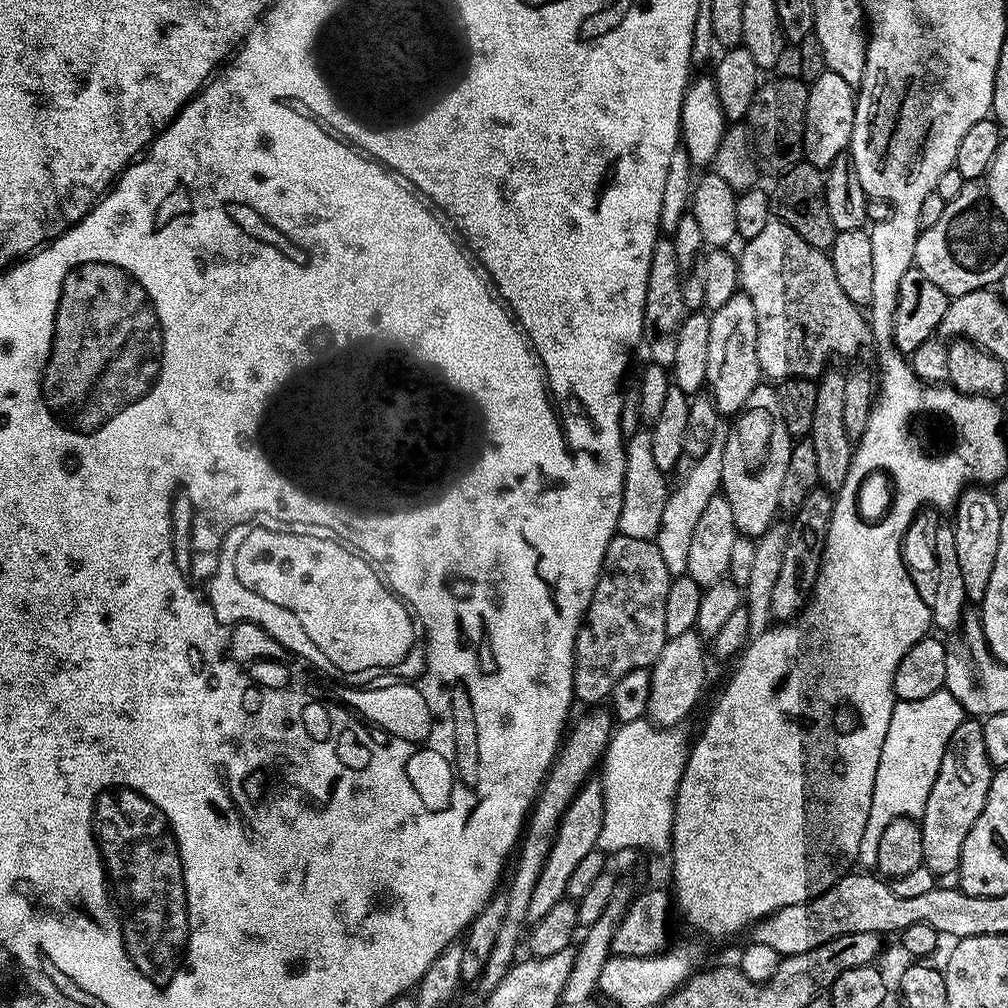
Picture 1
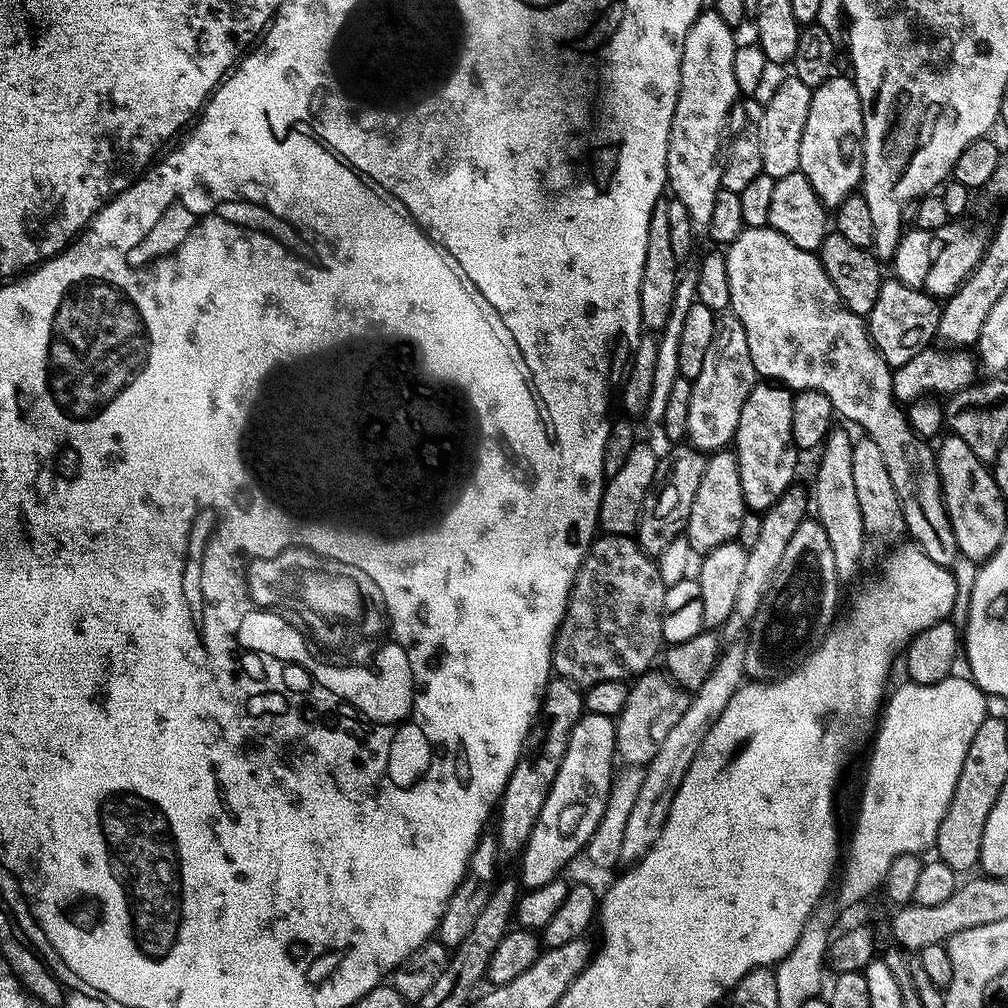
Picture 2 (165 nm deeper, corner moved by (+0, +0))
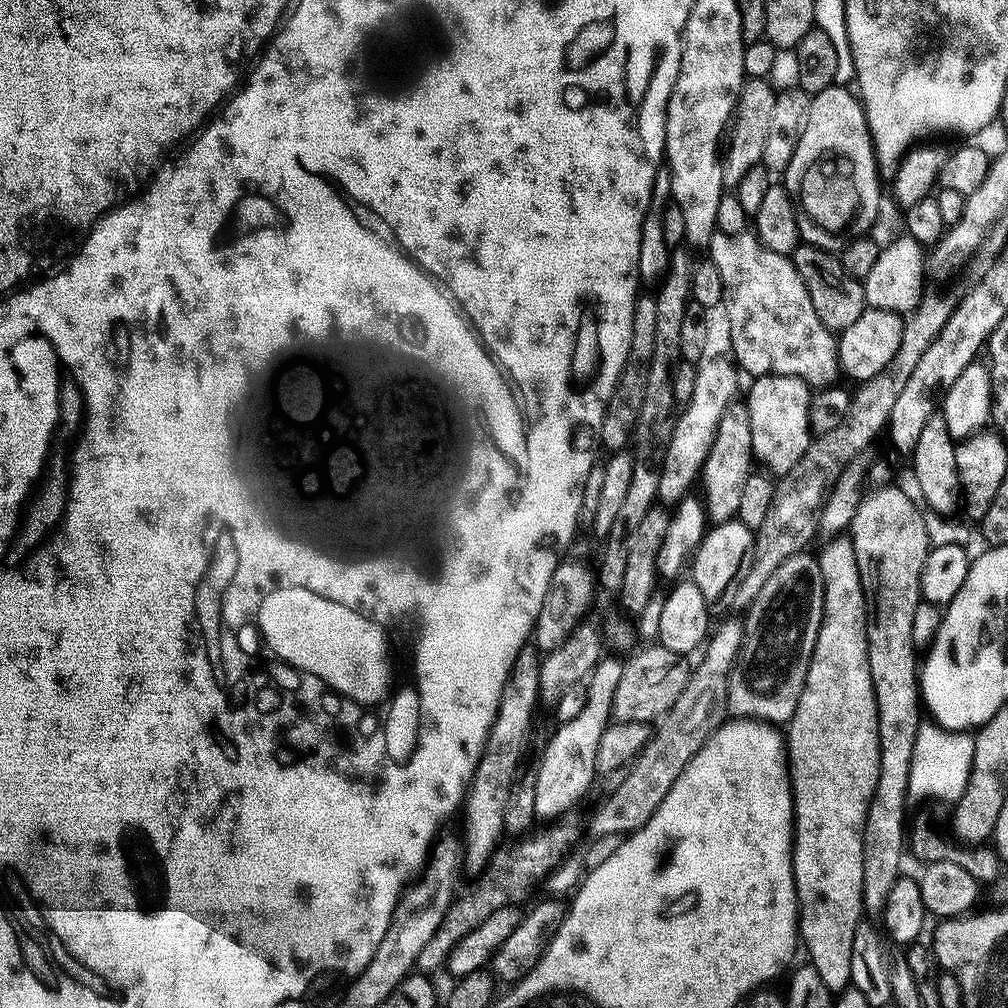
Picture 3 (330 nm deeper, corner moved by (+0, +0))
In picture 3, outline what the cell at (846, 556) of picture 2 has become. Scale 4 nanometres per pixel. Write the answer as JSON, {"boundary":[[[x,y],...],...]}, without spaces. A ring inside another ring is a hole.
{"boundary":[[[836,534],[824,544],[824,549],[818,552],[824,579],[824,609],[822,622],[818,630],[818,638],[814,642],[814,654],[810,658],[810,666],[806,674],[806,682],[802,686],[802,694],[798,698],[798,706],[791,720],[786,724],[786,751],[790,763],[789,779],[792,782],[792,815],[794,817],[794,835],[792,838],[792,869],[796,883],[796,907],[798,909],[798,936],[802,948],[808,951],[807,963],[826,982],[829,992],[839,994],[852,982],[850,974],[850,949],[854,947],[854,930],[862,923],[865,915],[862,902],[862,838],[866,826],[866,814],[870,810],[870,798],[874,798],[874,790],[878,786],[878,770],[880,769],[880,747],[878,746],[878,702],[874,698],[874,682],[870,678],[870,658],[868,657],[868,607],[864,601],[862,578],[858,570],[858,558],[854,554],[851,535]]]}

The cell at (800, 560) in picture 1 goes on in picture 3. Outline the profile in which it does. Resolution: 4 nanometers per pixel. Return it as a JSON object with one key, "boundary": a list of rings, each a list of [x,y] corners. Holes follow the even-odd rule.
{"boundary":[[[805,550],[786,558],[774,574],[762,586],[762,590],[751,604],[747,605],[748,616],[743,617],[744,637],[736,663],[728,676],[728,711],[733,717],[762,720],[774,726],[791,720],[806,682],[810,658],[814,654],[814,642],[822,622],[824,609],[824,579],[822,566],[811,551]]]}

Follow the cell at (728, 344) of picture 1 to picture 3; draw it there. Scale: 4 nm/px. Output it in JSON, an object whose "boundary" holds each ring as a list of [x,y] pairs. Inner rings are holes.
{"boundary":[[[728,354],[712,355],[705,355],[704,359],[696,364],[694,394],[690,402],[683,405],[681,412],[684,413],[681,416],[679,413],[671,425],[672,437],[668,440],[668,449],[665,450],[664,456],[662,455],[660,469],[659,499],[661,501],[679,502],[689,495],[692,483],[695,485],[700,479],[700,471],[704,468],[706,454],[710,454],[710,446],[716,437],[718,422],[722,422],[722,414],[726,414],[726,410],[731,408],[737,399],[736,387],[740,384],[741,373],[738,371],[735,359]]]}

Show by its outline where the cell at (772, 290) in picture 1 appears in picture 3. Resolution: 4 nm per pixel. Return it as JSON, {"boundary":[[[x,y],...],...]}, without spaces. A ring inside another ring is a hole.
{"boundary":[[[717,234],[708,243],[707,251],[718,268],[718,274],[721,275],[724,287],[722,308],[728,311],[728,336],[732,339],[730,352],[737,365],[745,373],[748,371],[749,377],[752,378],[770,375],[793,376],[802,378],[816,390],[835,385],[839,381],[836,379],[841,379],[842,376],[837,333],[827,328],[822,318],[818,318],[814,302],[810,302],[806,282],[802,282],[802,274],[798,274],[791,259],[767,248],[755,234]]]}

